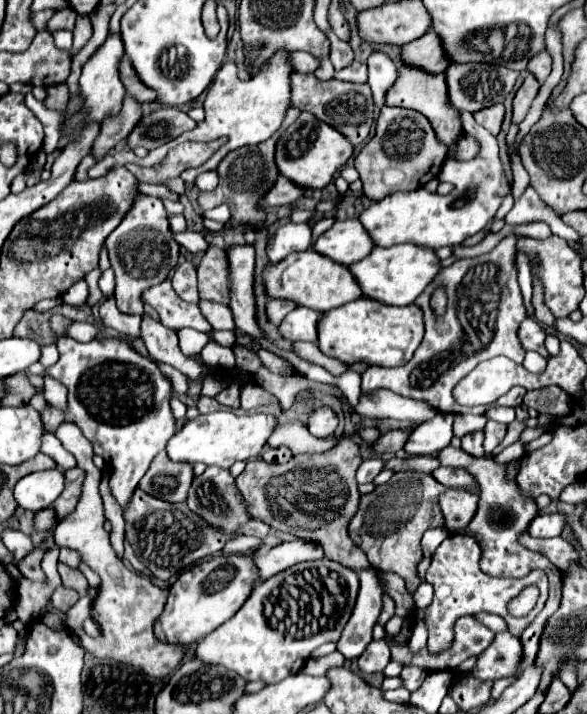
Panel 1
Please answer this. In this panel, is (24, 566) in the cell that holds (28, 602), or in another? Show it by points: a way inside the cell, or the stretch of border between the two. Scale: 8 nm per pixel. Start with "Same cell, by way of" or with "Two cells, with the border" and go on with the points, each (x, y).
Two cells, with the border (23, 578), (27, 578), (31, 581), (36, 582), (46, 581), (45, 572), (42, 570), (41, 567), (41, 561), (44, 557), (44, 554)

